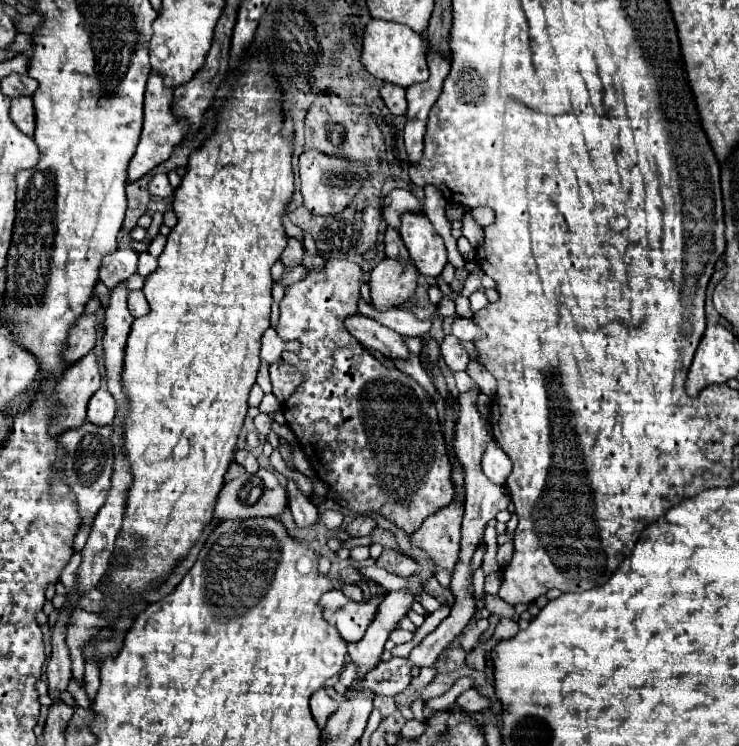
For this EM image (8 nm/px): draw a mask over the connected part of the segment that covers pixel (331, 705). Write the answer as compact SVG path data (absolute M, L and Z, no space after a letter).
M321 687L319 691L315 691L315 693L311 695L311 713L313 713L315 723L317 723L321 729L325 727L327 719L331 717L331 713L337 711L337 705L339 705L339 703L327 695L325 687Z

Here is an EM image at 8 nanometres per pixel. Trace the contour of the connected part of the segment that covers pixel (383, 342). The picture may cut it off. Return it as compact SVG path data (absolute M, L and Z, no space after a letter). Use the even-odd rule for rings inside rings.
M365 315L347 317L345 327L361 345L365 345L369 349L375 349L383 355L391 355L395 359L409 357L409 349L405 347L401 335L387 329L385 325L377 323L371 317L365 317Z

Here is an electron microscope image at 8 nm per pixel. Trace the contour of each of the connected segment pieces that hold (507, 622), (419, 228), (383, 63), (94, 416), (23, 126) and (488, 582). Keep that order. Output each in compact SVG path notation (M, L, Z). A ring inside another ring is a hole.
M501 619L493 637L499 639L499 641L503 641L503 639L511 639L517 631L519 631L519 625L513 619Z
M405 213L405 217L401 217L399 235L421 275L437 277L443 271L447 265L447 251L441 235L425 215Z
M371 19L365 27L365 33L363 33L363 51L361 51L361 55L363 55L361 63L365 65L365 69L373 77L389 81L389 83L405 87L405 89L415 85L415 83L421 83L429 77L421 35L415 33L413 29L401 25L401 23Z
M99 389L89 401L87 421L93 425L101 425L101 427L111 425L115 419L115 411L117 411L117 405L115 405L113 395L107 389Z
M15 97L11 103L11 119L25 133L33 135L35 131L35 109L31 97Z
M495 572L485 577L484 590L488 594L497 596L501 587L501 576Z

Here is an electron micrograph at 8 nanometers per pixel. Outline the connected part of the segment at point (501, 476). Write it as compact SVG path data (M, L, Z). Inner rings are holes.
M491 441L485 449L483 473L497 485L505 485L511 473L511 459L505 455L505 451L495 441Z

